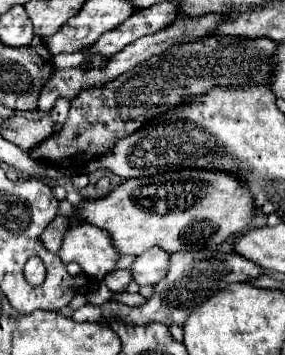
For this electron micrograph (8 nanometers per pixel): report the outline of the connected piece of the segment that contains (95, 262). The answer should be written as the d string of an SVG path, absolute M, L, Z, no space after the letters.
M87 224L67 230L59 256L65 264L75 260L87 276L99 280L107 272L117 270L117 262L121 258L119 250L111 246L111 238L107 238L107 234L97 226Z

